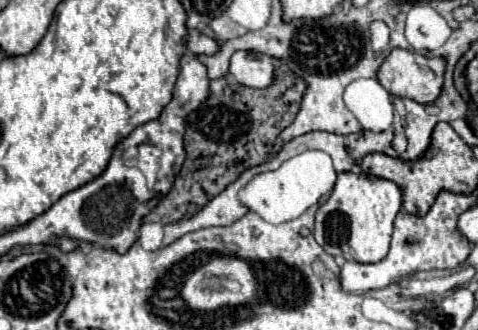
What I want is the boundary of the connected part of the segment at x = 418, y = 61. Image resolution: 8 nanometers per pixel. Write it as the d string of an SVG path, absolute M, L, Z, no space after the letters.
M392 50L378 70L378 82L398 98L410 98L418 104L432 104L438 100L444 86L444 56L426 58L412 50Z

